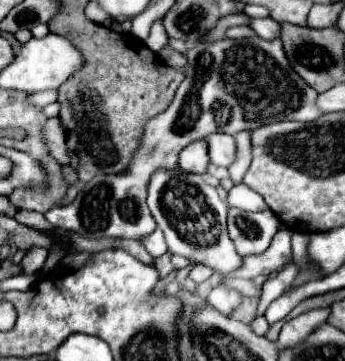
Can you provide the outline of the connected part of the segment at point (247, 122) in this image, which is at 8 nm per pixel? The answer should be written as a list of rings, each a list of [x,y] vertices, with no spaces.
[[[257,35],[247,39],[221,39],[213,43],[195,43],[187,49],[187,67],[185,67],[185,79],[179,85],[171,105],[149,119],[141,133],[141,143],[135,149],[127,171],[117,175],[97,175],[91,181],[83,185],[79,195],[71,205],[55,207],[45,213],[45,219],[59,229],[75,231],[87,239],[99,239],[99,237],[115,237],[115,239],[145,239],[155,231],[155,219],[149,213],[149,207],[145,203],[147,199],[147,185],[151,175],[157,169],[173,169],[177,163],[177,155],[183,147],[187,147],[193,141],[203,139],[209,133],[229,133],[235,135],[245,129],[257,129],[267,123],[275,121],[313,121],[321,111],[315,107],[317,91],[313,91],[291,67],[285,59],[281,39],[261,39]]]

